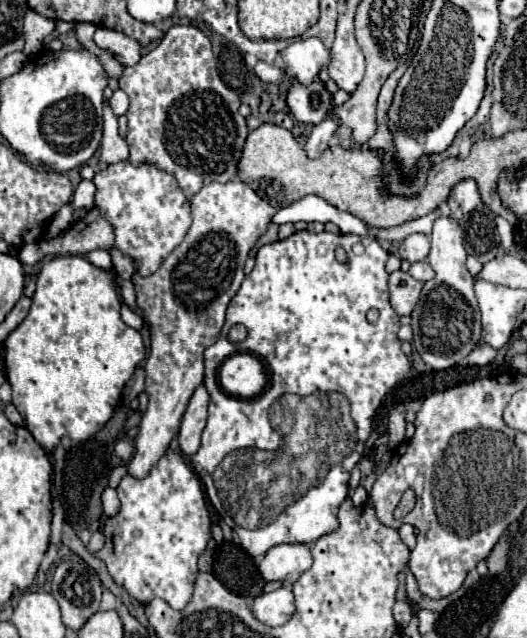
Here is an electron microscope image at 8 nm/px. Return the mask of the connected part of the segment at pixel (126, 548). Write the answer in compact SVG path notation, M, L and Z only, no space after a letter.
M168 449L144 479L126 475L122 477L116 491L120 497L120 513L106 519L106 543L94 555L106 563L112 579L142 605L148 605L152 599L158 597L164 599L172 609L182 611L192 599L194 581L198 577L198 559L206 551L206 545L212 537L212 521L204 501L200 479L190 469L190 465L184 463L180 451Z

